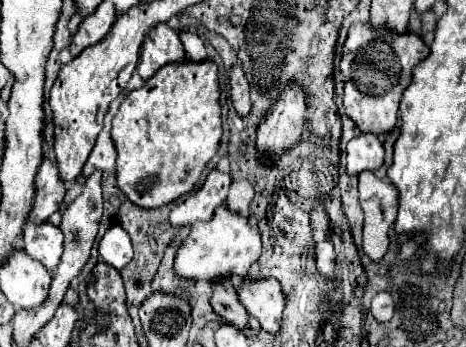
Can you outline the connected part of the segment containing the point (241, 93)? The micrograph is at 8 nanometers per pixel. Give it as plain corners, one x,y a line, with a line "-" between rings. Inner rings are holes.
234,65
230,69
230,99
234,103
234,109
240,117
248,115
250,111
250,85
242,73
242,67

